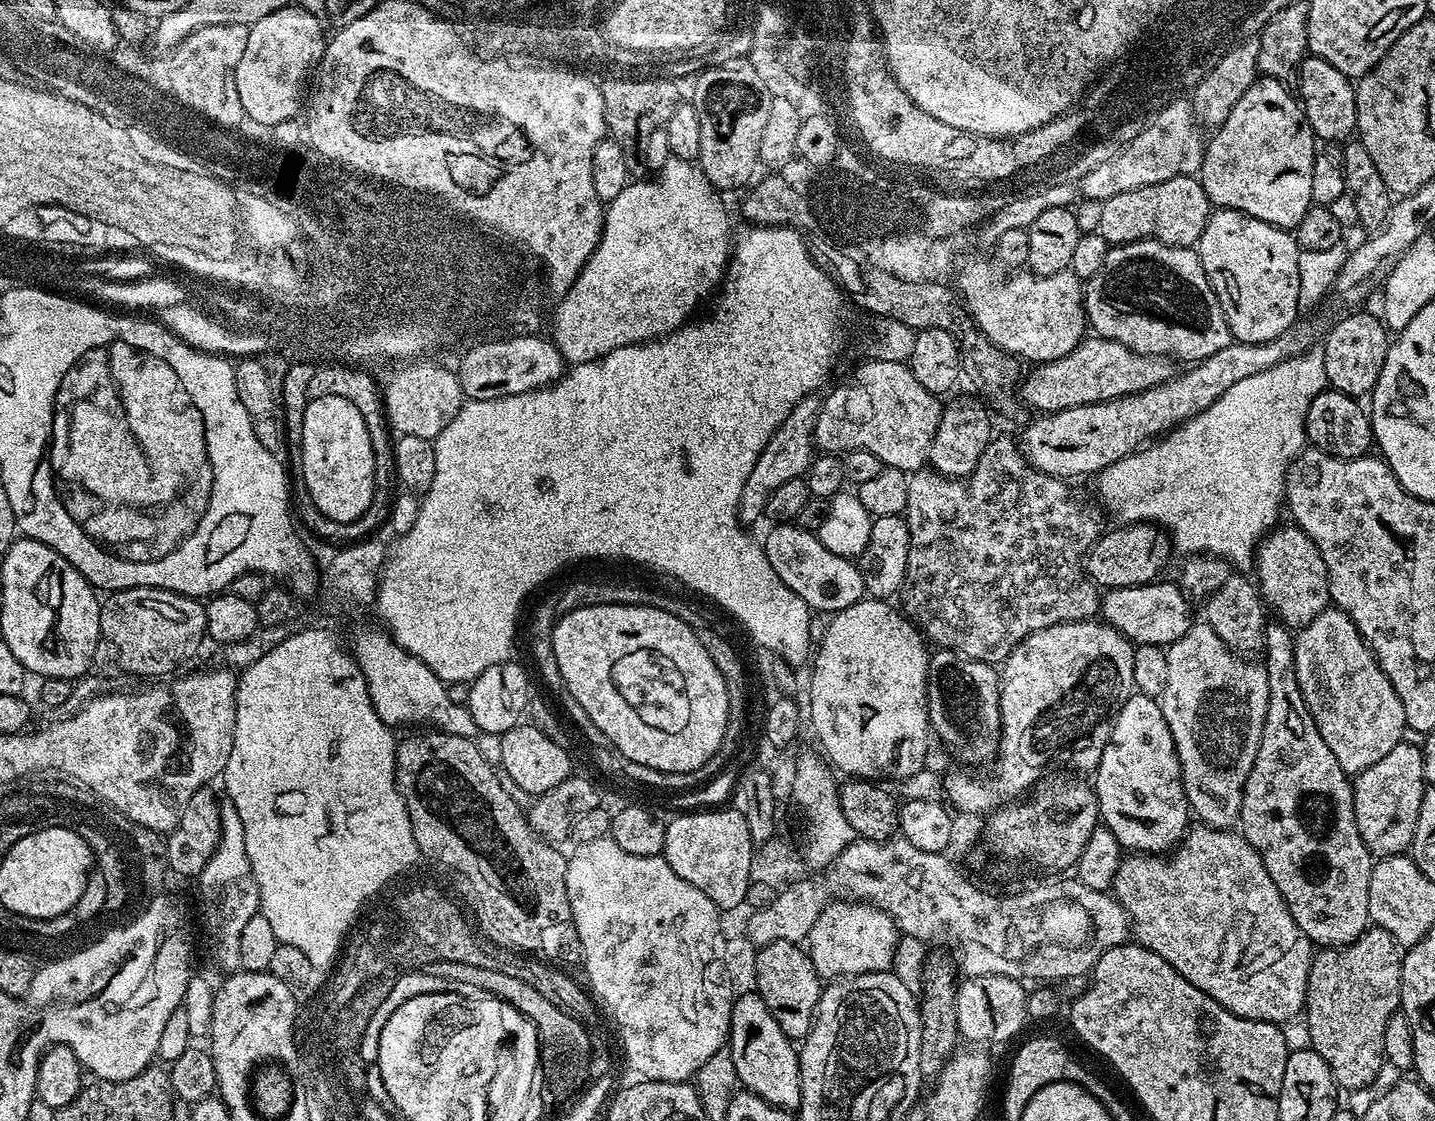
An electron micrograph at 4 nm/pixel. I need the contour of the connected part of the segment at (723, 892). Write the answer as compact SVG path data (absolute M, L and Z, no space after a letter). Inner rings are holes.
M724 806L719 810L697 810L676 814L666 824L666 842L662 853L664 861L682 878L682 882L690 882L694 890L702 890L710 902L714 902L721 910L741 907L747 898L747 890L751 874L751 860L754 853L754 845L751 840L751 832L747 826L747 818L732 806Z

